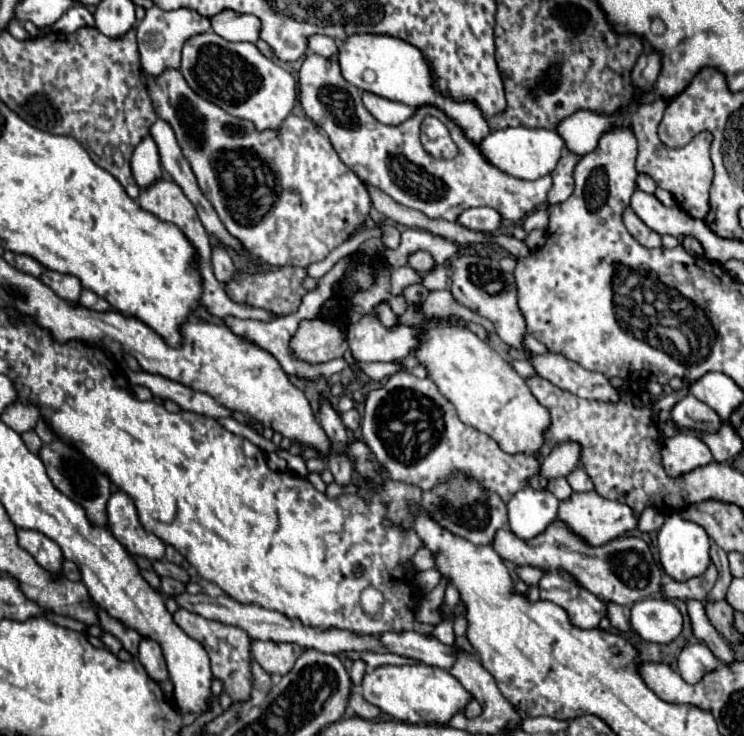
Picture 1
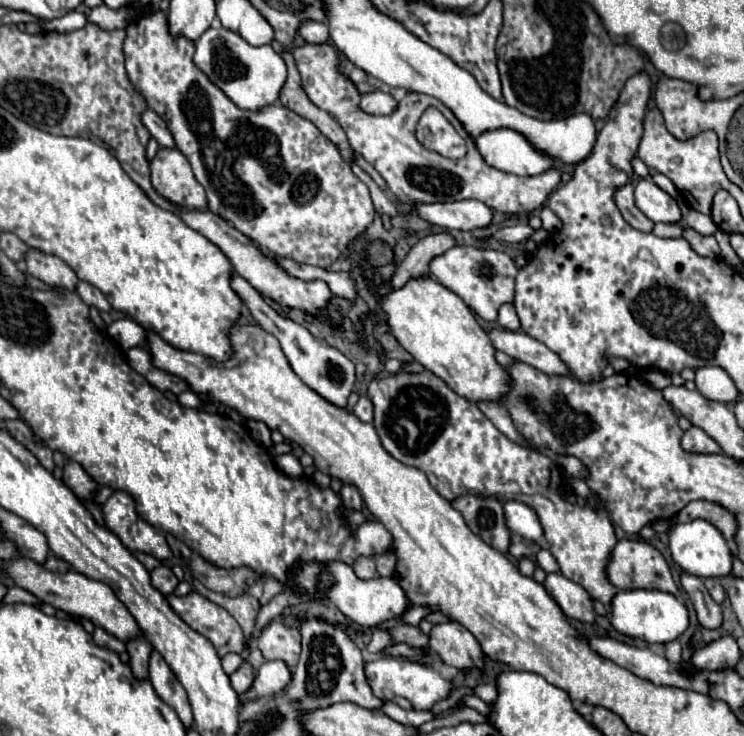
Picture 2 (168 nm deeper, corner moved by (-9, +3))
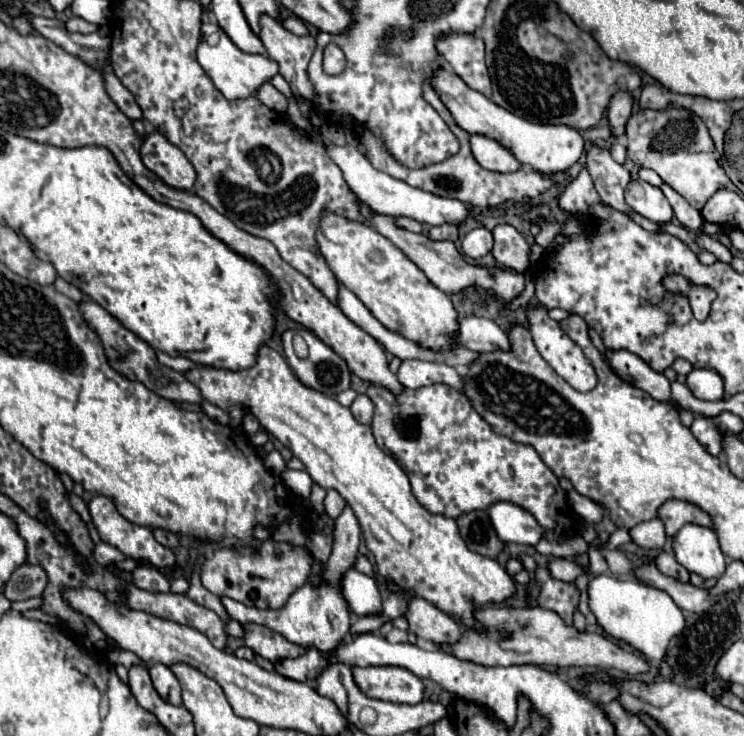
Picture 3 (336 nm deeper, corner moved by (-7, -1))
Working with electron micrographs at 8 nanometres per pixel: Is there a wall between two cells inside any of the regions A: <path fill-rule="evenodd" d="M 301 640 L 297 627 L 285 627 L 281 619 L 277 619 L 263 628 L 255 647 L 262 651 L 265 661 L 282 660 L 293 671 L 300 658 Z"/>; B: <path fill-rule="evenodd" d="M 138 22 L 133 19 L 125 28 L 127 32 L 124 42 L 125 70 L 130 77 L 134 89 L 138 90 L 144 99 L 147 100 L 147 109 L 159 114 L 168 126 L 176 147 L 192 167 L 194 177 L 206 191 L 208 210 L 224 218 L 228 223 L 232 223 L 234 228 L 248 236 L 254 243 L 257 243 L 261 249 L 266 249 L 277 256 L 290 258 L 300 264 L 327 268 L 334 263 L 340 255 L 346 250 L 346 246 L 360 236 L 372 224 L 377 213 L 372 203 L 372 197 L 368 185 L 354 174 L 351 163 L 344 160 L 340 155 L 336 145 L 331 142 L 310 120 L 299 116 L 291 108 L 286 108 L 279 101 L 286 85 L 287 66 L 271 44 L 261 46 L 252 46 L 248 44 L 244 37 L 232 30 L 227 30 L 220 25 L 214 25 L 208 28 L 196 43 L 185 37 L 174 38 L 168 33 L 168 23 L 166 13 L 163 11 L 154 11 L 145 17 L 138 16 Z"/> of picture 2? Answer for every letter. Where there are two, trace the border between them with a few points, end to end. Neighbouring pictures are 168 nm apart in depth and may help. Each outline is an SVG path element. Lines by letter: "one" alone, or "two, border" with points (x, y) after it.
A: one
B: two, border (195, 43), (193, 63), (239, 107), (261, 110), (279, 102)

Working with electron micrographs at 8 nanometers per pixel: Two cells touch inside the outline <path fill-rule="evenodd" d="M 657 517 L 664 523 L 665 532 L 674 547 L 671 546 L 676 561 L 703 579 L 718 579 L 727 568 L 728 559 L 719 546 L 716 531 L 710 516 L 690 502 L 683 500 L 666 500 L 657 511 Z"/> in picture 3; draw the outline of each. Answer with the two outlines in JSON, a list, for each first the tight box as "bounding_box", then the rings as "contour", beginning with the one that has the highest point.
[{"bounding_box":[657,500,713,539],"contour":[[[666,500],[657,511],[657,517],[664,523],[665,532],[669,539],[673,538],[685,524],[713,527],[710,516],[690,502],[683,500]]]},{"bounding_box":[671,524,728,579],"contour":[[[685,524],[671,538],[676,561],[703,579],[718,579],[727,568],[728,559],[719,546],[713,527]]]}]

